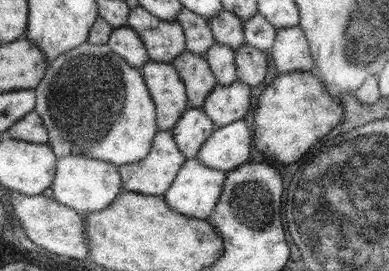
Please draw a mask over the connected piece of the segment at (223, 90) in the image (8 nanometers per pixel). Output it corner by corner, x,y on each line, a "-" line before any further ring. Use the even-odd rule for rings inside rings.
238,80
229,85
217,85
210,91
203,111
218,127
244,119
250,108
251,86

